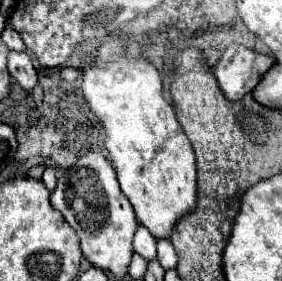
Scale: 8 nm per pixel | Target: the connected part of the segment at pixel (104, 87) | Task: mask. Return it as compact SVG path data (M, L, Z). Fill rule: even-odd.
M110 35L98 51L98 67L84 69L82 93L106 129L110 161L138 221L156 239L170 239L178 221L196 209L196 161L172 105L164 99L156 67L140 59L140 53L142 47L134 39Z

